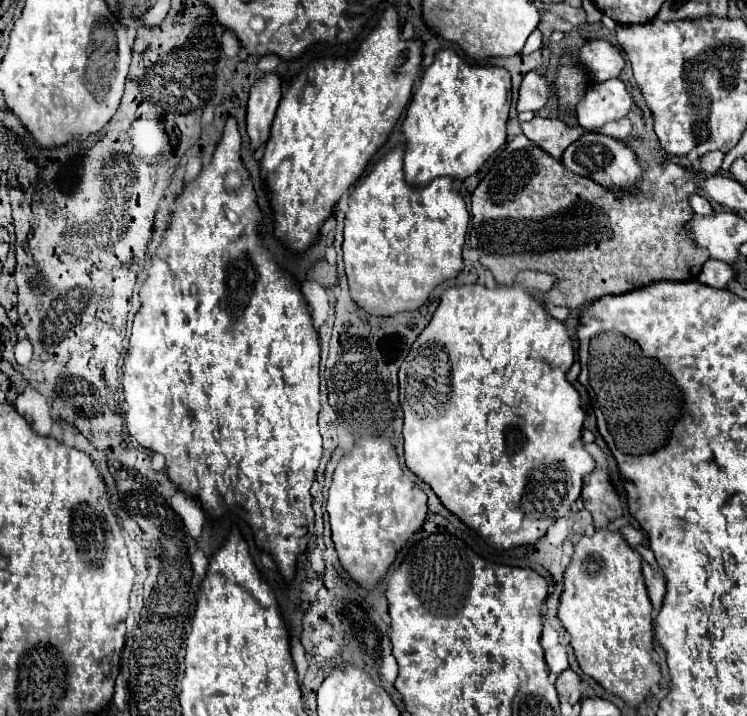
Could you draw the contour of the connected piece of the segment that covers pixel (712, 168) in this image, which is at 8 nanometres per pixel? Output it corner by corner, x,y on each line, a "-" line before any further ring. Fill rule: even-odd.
718,150
704,154
704,156
700,158
700,162
702,162
702,172
704,172
706,176
714,176
714,174
720,170
720,166
722,166
722,158
724,158
724,152
718,152

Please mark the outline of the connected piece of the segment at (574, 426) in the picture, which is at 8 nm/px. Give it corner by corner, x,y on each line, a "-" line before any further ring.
520,272
514,286
496,286
488,290
480,284
468,286
450,286
442,292
440,306
436,308
430,324
412,344
410,354
400,366
400,406
404,410
404,452
406,466
414,472
424,484
428,484
434,494
440,498
446,510
450,510
456,518
460,518
468,528
472,528
488,546
496,550
510,550
516,546
530,546
538,538
546,534
546,530
562,516
566,516
580,496
582,478
586,472
594,470
592,456
584,450
582,442
582,422
584,412
580,408
580,396
570,382
566,382
566,372
574,362
574,350
570,336
562,322
552,318
542,302
530,296
530,290
548,290
554,284
554,276
540,272

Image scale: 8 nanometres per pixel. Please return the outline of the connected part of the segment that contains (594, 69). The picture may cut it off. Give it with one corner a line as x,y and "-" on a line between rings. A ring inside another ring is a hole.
588,40
578,50
578,62
586,68
594,82
604,82
618,76
624,68
624,58
616,46
606,40

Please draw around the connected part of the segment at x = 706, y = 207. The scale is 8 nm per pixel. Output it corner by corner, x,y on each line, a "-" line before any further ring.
692,196
690,198
690,204
692,204
692,210
694,210
694,214
700,214
700,216
708,216
708,214
712,214
714,210
712,210
712,204
704,198
704,196

